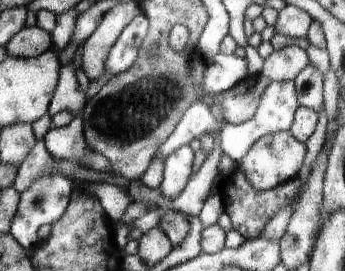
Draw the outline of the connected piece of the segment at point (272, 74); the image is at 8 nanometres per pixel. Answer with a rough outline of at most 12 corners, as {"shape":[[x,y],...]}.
{"shape":[[301,47],[274,50],[260,73],[273,81],[294,80],[308,64]]}

